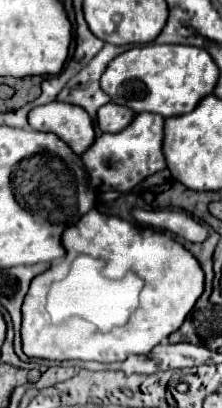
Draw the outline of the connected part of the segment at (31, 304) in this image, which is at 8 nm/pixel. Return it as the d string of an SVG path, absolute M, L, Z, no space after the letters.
M91 209L87 215L83 215L75 225L67 227L63 231L61 243L67 251L63 261L73 261L79 255L91 255L95 259L105 261L103 267L103 275L107 279L123 279L129 271L137 273L143 281L145 287L141 291L139 297L139 307L135 309L135 313L129 317L129 321L123 327L111 329L109 333L101 333L93 327L71 327L71 325L53 325L49 313L45 311L45 295L49 291L49 285L57 279L63 277L63 273L67 271L69 263L59 263L53 265L51 269L47 269L45 273L37 275L29 287L29 295L25 295L25 303L23 303L23 325L21 325L21 339L23 339L23 353L27 357L37 357L37 359L47 359L47 361L99 361L99 363L115 363L115 361L125 361L129 355L147 355L155 345L159 345L165 337L169 337L173 331L177 331L183 323L183 319L187 317L187 313L191 311L191 307L195 305L195 301L201 297L203 293L203 281L205 275L197 263L197 259L183 247L179 245L173 237L165 235L163 231L151 229L151 227L137 227L129 221L123 221L119 217L107 217L103 213L99 213L97 209Z

